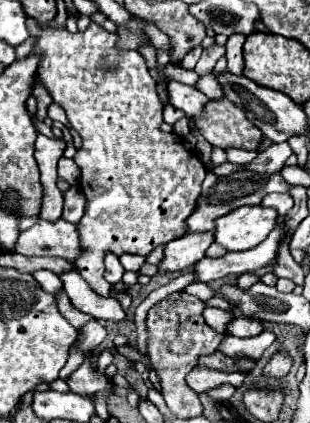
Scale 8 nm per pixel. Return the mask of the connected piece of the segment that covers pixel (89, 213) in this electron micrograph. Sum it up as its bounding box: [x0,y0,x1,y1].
[26,18,206,296]

